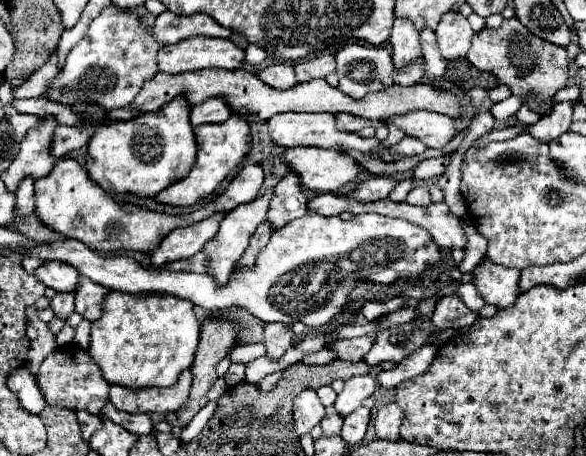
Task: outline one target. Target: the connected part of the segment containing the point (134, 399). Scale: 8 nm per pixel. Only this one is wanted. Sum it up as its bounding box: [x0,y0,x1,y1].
[109,370,191,414]

